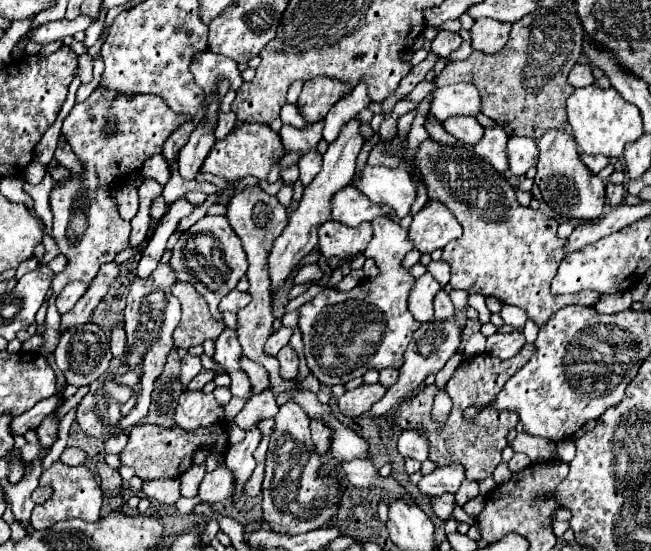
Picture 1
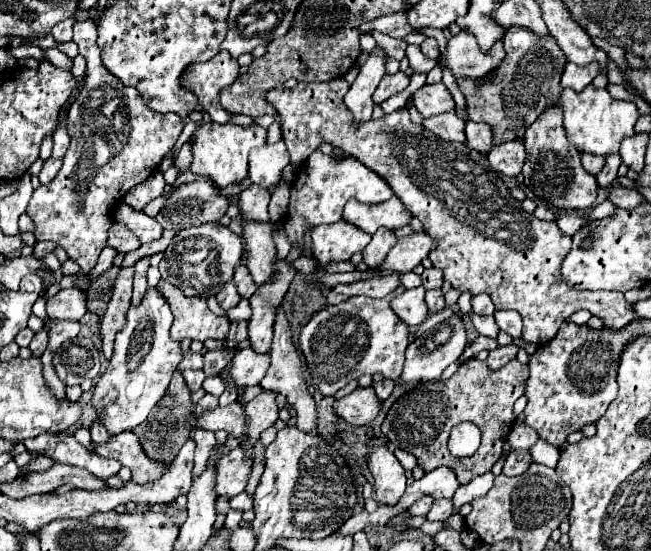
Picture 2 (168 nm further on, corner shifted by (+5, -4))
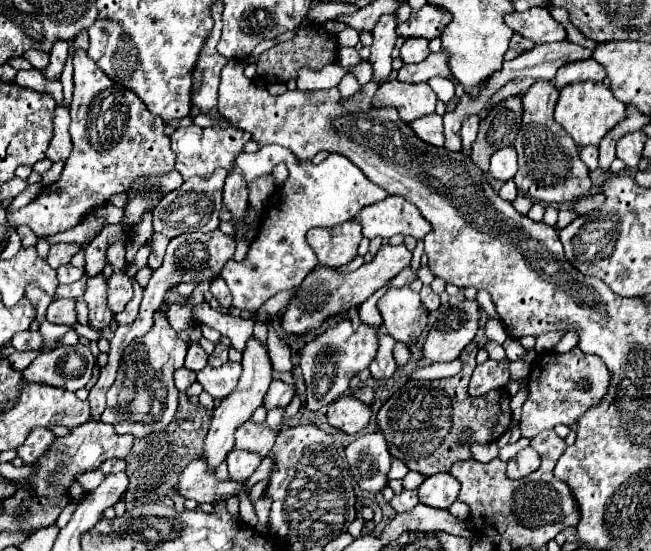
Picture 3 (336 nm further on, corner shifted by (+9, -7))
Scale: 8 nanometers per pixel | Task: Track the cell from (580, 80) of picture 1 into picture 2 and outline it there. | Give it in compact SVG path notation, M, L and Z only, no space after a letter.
M567 64L563 78L561 78L561 86L563 88L571 88L575 92L581 92L585 86L589 86L593 82L593 78L599 74L599 68L595 68L595 64L589 64L587 68L579 68L577 64Z

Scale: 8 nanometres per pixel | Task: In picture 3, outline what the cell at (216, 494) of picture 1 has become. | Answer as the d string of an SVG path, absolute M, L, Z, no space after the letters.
M233 449L227 455L227 465L229 465L229 477L235 481L245 481L253 475L253 471L259 467L261 455L255 451L247 449Z

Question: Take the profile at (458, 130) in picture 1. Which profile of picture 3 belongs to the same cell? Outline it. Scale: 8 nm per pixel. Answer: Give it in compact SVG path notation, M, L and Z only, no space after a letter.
M431 113L431 115L423 115L419 119L415 119L411 123L411 129L415 131L415 135L433 145L433 147L443 147L445 143L445 137L443 137L443 117L437 115L437 113Z

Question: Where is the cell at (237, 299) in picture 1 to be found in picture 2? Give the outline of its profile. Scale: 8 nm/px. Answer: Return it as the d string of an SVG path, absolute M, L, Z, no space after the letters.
M231 282L231 284L225 284L225 286L219 290L219 294L217 294L217 302L219 302L219 306L221 306L223 310L231 310L233 306L237 306L239 300L241 300L241 296L239 296L239 292L237 292L237 288L235 288L233 282Z

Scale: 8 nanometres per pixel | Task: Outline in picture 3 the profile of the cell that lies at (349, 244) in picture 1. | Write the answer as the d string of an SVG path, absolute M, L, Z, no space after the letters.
M353 219L343 225L335 225L329 229L311 229L307 233L307 241L317 253L319 263L327 267L341 267L351 263L357 257L361 239L361 225Z

